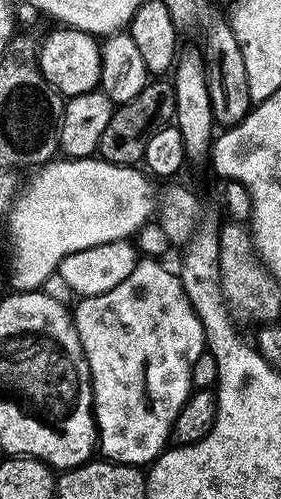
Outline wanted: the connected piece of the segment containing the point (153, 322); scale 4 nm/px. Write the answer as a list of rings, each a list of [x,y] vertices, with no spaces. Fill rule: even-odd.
[[[159,261],[140,262],[129,281],[104,295],[83,299],[79,312],[73,315],[95,385],[95,419],[99,422],[102,454],[107,454],[104,456],[110,462],[140,469],[146,468],[146,463],[158,463],[168,450],[177,417],[181,417],[181,409],[185,409],[197,387],[195,366],[209,351],[207,330],[185,293],[182,278],[162,266]]]

